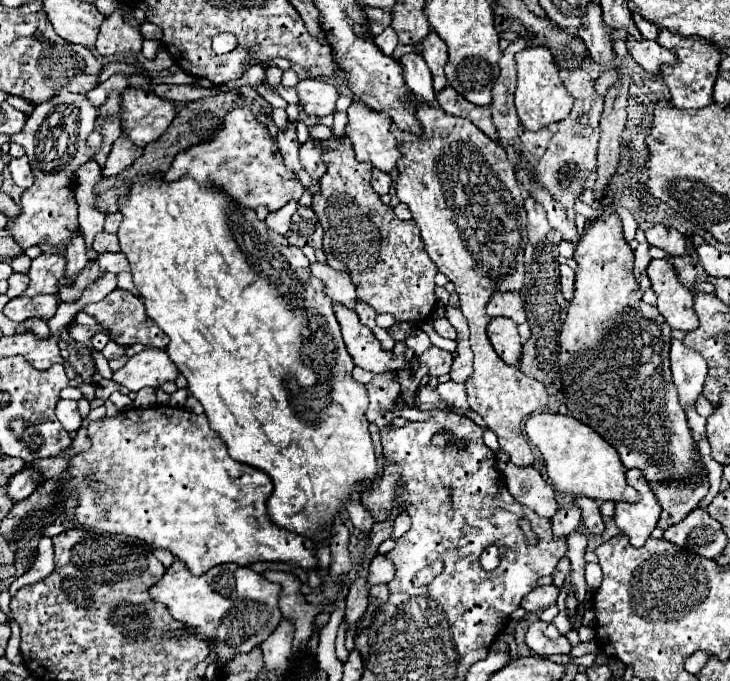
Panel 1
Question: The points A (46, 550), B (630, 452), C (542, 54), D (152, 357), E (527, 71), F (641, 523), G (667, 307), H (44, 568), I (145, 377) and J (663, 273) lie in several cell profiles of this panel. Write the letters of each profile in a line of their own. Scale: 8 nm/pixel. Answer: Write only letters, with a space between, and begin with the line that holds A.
A H
B
C E
D I
F
G J

